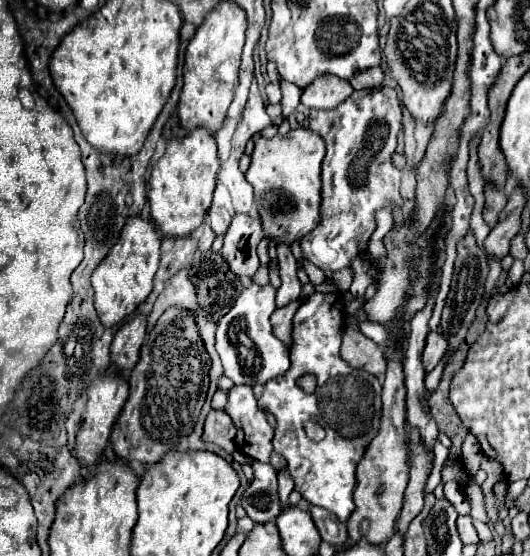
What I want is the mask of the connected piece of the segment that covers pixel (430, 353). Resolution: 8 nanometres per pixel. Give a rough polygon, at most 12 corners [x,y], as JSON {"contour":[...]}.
{"contour":[[429,332],[423,350],[423,368],[431,372],[445,356],[447,340]]}

